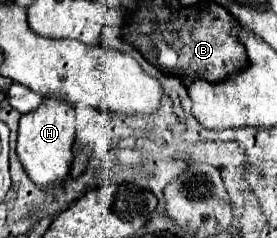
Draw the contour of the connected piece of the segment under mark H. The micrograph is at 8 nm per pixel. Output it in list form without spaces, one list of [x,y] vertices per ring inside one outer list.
[[[44,98],[38,112],[30,112],[20,118],[16,154],[24,172],[38,188],[52,188],[64,184],[72,164],[72,142],[74,142],[74,108],[58,102],[56,98]]]

